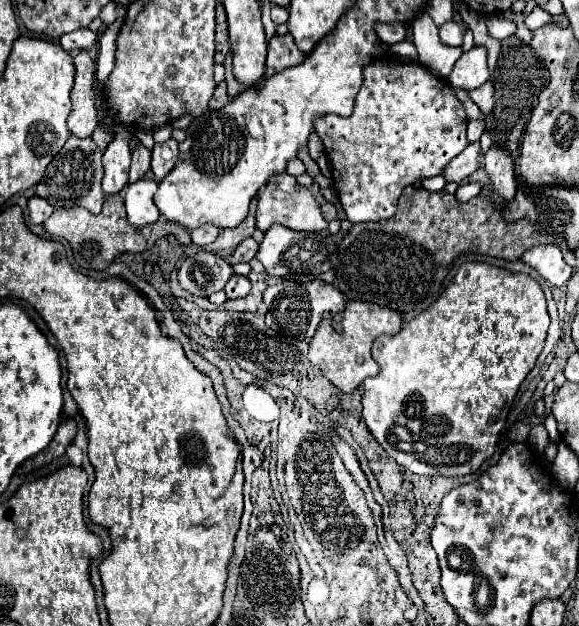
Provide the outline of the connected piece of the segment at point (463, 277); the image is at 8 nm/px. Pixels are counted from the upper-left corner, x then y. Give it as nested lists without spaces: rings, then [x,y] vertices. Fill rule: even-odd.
[[[479,261],[463,263],[459,267],[455,279],[451,281],[451,285],[445,289],[445,293],[433,305],[429,305],[425,311],[421,311],[417,317],[413,317],[397,335],[379,335],[375,339],[375,343],[371,347],[371,355],[379,363],[379,373],[375,377],[365,379],[361,385],[363,419],[369,427],[369,431],[373,433],[377,443],[387,451],[387,455],[391,455],[399,465],[407,467],[409,471],[413,471],[417,475],[461,477],[461,475],[471,473],[471,471],[475,473],[483,465],[483,461],[495,453],[499,433],[505,425],[505,419],[507,419],[509,407],[517,395],[517,389],[523,383],[523,379],[527,377],[527,373],[533,369],[533,365],[535,365],[535,361],[543,349],[547,327],[549,327],[547,303],[545,303],[543,289],[539,287],[539,283],[535,279],[531,279],[525,273],[509,273],[509,271],[495,267],[495,265],[489,265],[489,263],[479,263]]]

